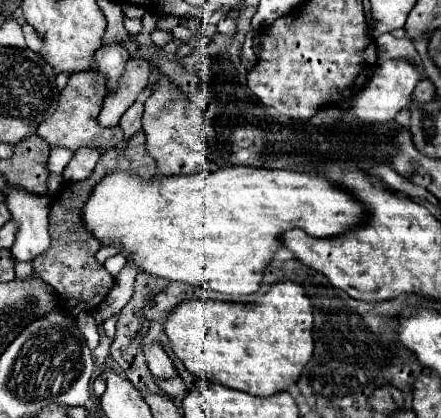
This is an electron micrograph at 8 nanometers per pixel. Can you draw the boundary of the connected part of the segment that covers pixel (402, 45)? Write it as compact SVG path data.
M383 33L377 37L377 53L379 59L409 59L421 67L421 57L417 55L411 39L397 39L391 33Z

